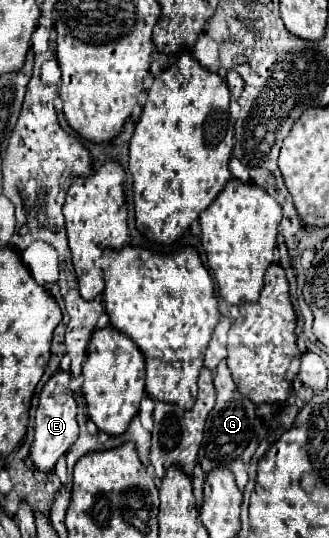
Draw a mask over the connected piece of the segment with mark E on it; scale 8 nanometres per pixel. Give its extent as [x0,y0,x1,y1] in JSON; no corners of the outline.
[31,370,79,472]

